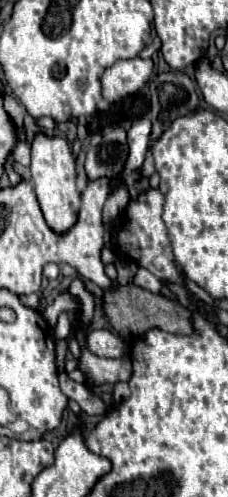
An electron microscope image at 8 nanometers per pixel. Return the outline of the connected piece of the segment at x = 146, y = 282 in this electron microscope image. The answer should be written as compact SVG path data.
M139 268L139 270L137 270L137 274L133 276L133 282L139 284L141 288L153 292L153 294L157 294L157 292L161 290L161 282L159 282L149 270L145 270L145 268Z

